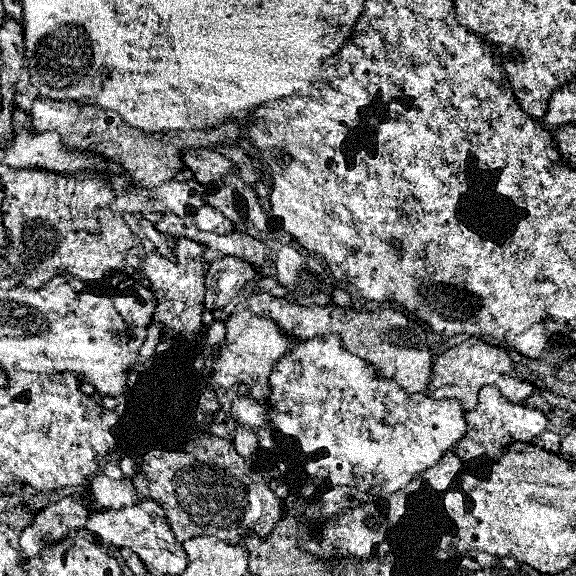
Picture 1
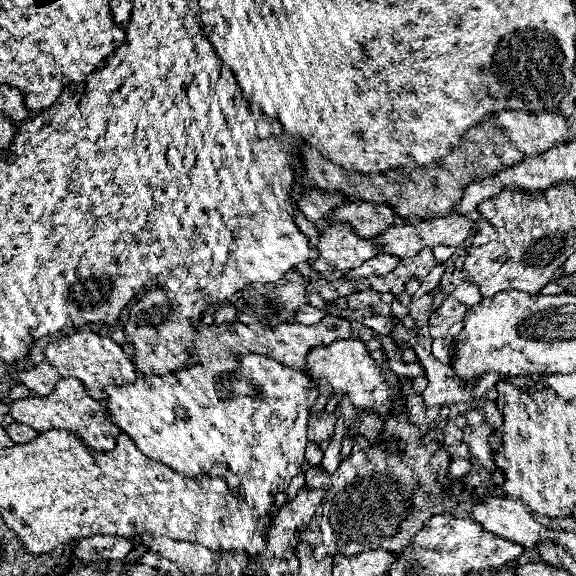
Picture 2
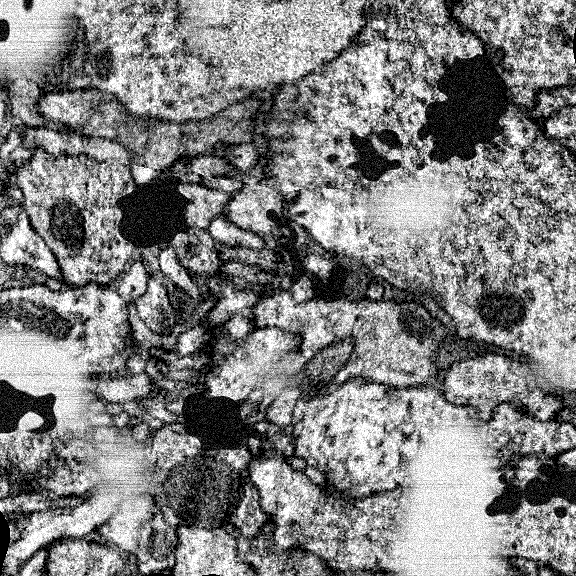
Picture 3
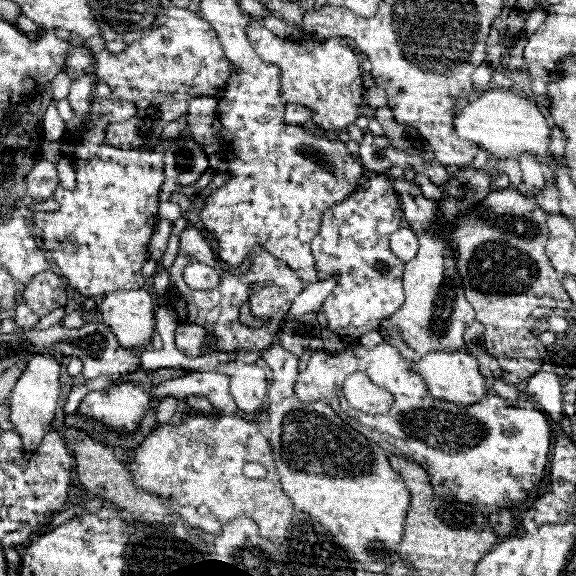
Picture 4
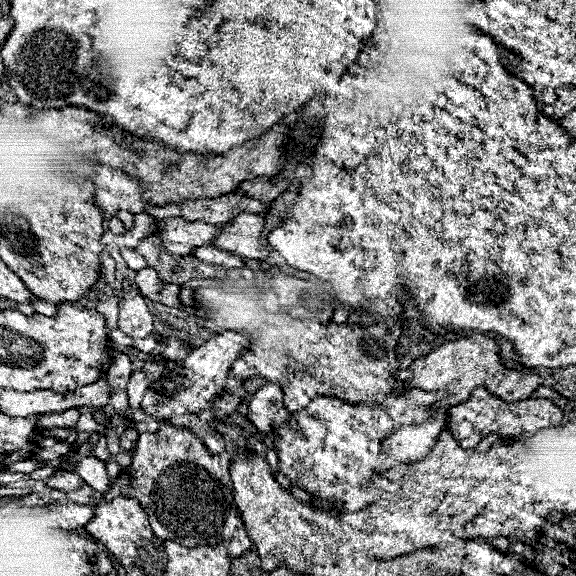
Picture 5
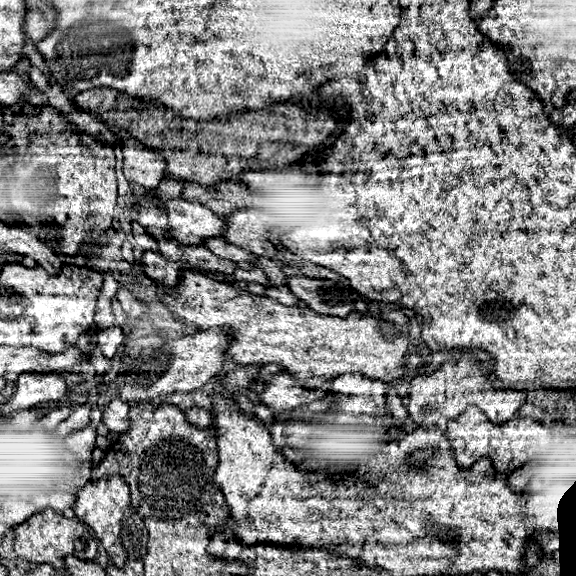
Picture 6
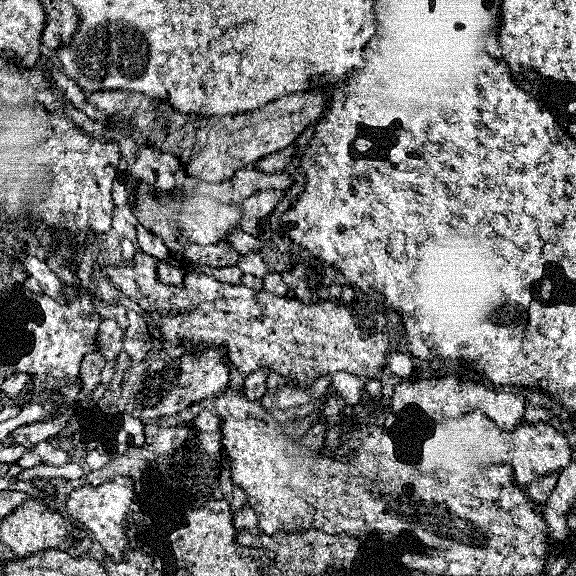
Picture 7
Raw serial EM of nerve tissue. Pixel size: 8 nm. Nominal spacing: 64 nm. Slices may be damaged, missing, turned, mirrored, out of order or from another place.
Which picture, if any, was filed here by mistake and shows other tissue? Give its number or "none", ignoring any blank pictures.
4

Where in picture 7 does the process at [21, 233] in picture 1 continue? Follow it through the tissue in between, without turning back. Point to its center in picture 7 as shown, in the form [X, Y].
[66, 178]

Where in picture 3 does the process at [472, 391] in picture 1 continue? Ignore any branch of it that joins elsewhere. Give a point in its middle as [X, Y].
[484, 383]

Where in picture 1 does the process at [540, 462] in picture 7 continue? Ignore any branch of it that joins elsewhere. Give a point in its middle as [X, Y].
[493, 423]

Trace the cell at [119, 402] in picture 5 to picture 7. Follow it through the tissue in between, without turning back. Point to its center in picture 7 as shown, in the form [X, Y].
[110, 336]

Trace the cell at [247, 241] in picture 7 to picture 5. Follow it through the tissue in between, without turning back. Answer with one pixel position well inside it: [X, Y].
[213, 256]

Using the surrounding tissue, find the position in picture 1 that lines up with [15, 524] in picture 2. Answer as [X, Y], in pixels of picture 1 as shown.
[571, 541]

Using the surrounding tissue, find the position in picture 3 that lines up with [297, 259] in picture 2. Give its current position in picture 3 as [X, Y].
[303, 222]

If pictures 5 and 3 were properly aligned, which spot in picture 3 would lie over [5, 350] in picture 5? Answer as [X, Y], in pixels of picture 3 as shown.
[20, 326]

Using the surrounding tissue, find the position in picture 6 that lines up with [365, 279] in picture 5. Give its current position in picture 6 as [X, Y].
[383, 272]

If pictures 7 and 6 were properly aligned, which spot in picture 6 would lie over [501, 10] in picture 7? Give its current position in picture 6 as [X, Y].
[499, 1]

